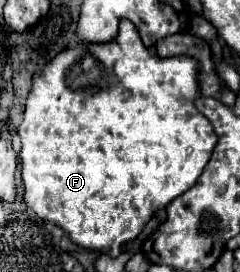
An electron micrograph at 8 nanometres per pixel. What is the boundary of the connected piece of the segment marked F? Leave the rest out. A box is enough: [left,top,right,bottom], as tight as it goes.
[18,18,218,256]

